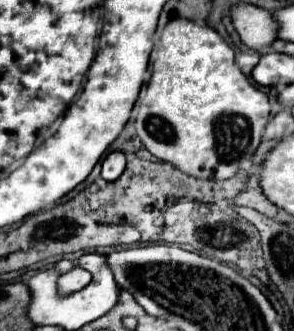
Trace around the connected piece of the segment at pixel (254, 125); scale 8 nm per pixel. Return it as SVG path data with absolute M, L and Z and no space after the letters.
M174 18L164 26L160 48L156 50L152 64L152 76L138 98L136 116L138 138L152 156L174 164L178 170L184 170L194 178L226 180L240 168L240 156L258 148L268 118L268 96L248 82L234 62L234 50L214 28L200 26L186 18Z

